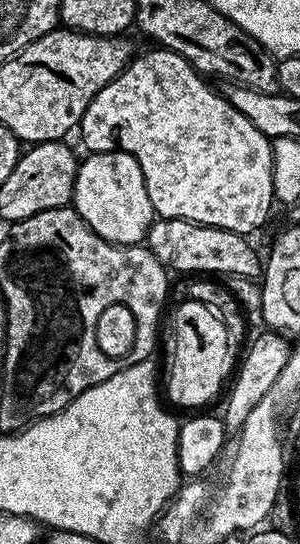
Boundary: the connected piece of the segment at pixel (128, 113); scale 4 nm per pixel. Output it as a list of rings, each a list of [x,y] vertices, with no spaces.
[[[168,50],[153,51],[157,52],[145,52],[142,56],[140,53],[136,58],[130,60],[128,66],[110,84],[103,86],[103,90],[99,90],[99,94],[95,94],[91,106],[87,106],[79,125],[82,142],[89,147],[90,153],[115,152],[120,149],[120,151],[131,154],[135,158],[135,162],[139,162],[139,170],[143,170],[147,198],[151,198],[151,206],[158,217],[166,220],[189,220],[193,224],[206,224],[212,228],[222,228],[224,232],[240,232],[242,234],[250,234],[249,232],[255,231],[256,228],[263,227],[265,219],[269,216],[269,211],[272,210],[273,204],[275,205],[273,146],[269,137],[259,130],[255,130],[255,126],[251,126],[251,122],[247,122],[247,118],[243,118],[243,114],[239,114],[239,110],[235,110],[235,106],[228,104],[224,95],[218,89],[216,92],[209,85],[212,83],[200,72],[196,72],[179,54]]]

